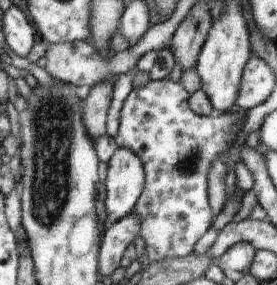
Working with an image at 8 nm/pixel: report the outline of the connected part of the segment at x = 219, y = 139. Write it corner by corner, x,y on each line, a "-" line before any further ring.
150,79
145,87
135,87
130,91
120,111
118,133
114,140
118,147
127,147
140,156
146,173
144,191
136,203
134,214
141,219
140,236
146,241
145,252
150,263
191,255
195,243
212,227
214,215
207,193
209,165
233,145
233,139
236,139
245,118
244,110
216,113
211,117
197,115
188,103
190,97
191,94
180,81

